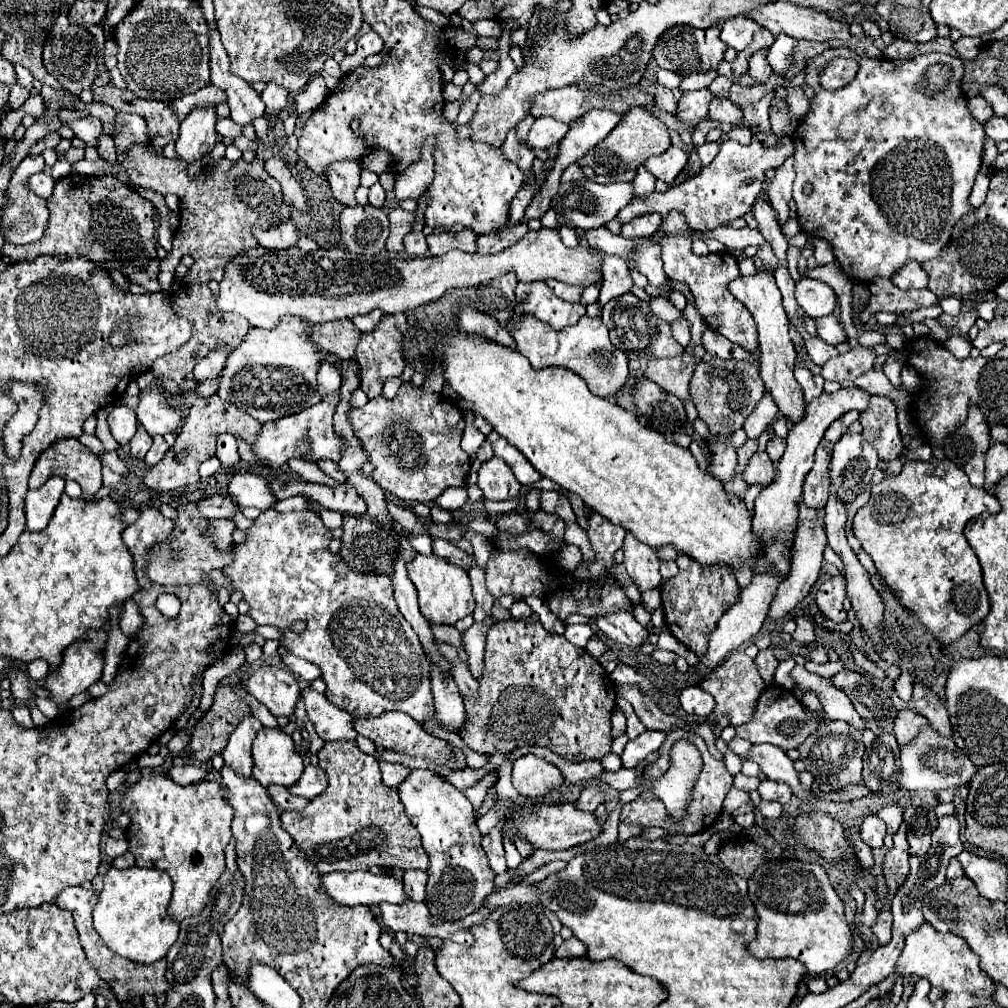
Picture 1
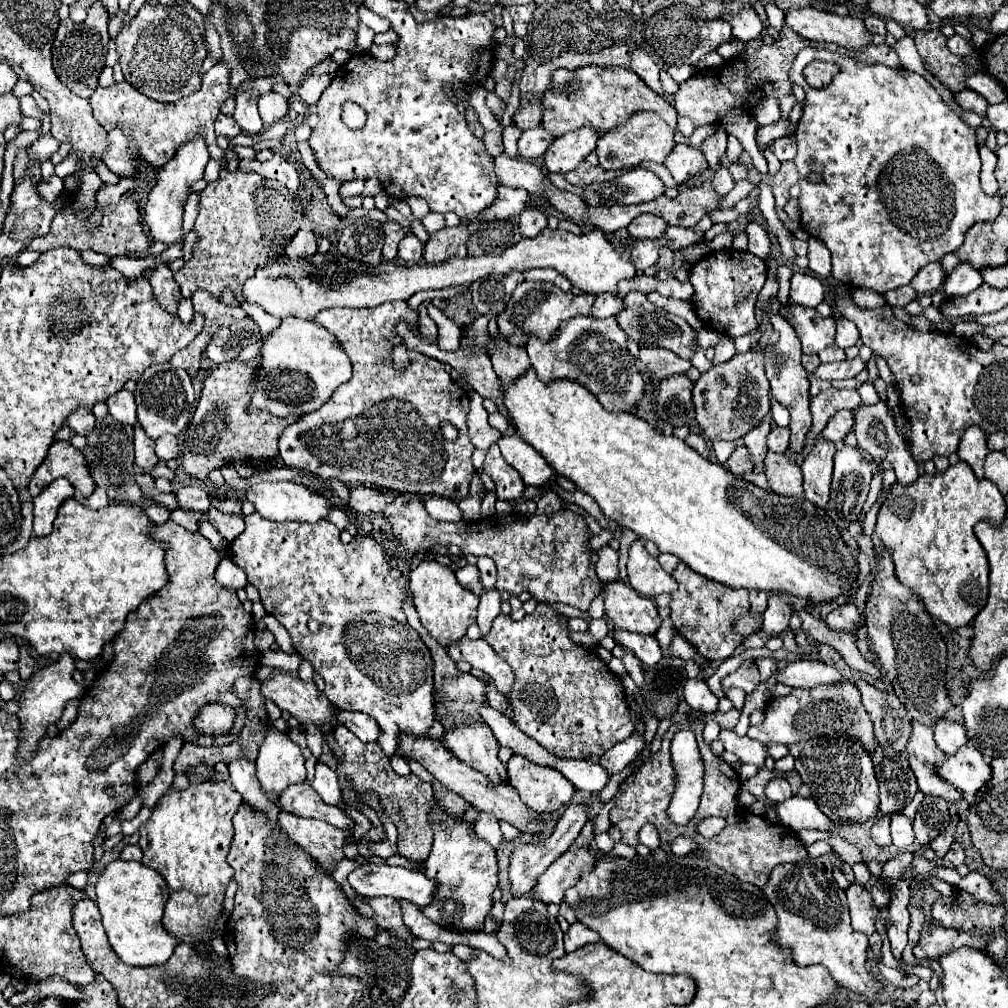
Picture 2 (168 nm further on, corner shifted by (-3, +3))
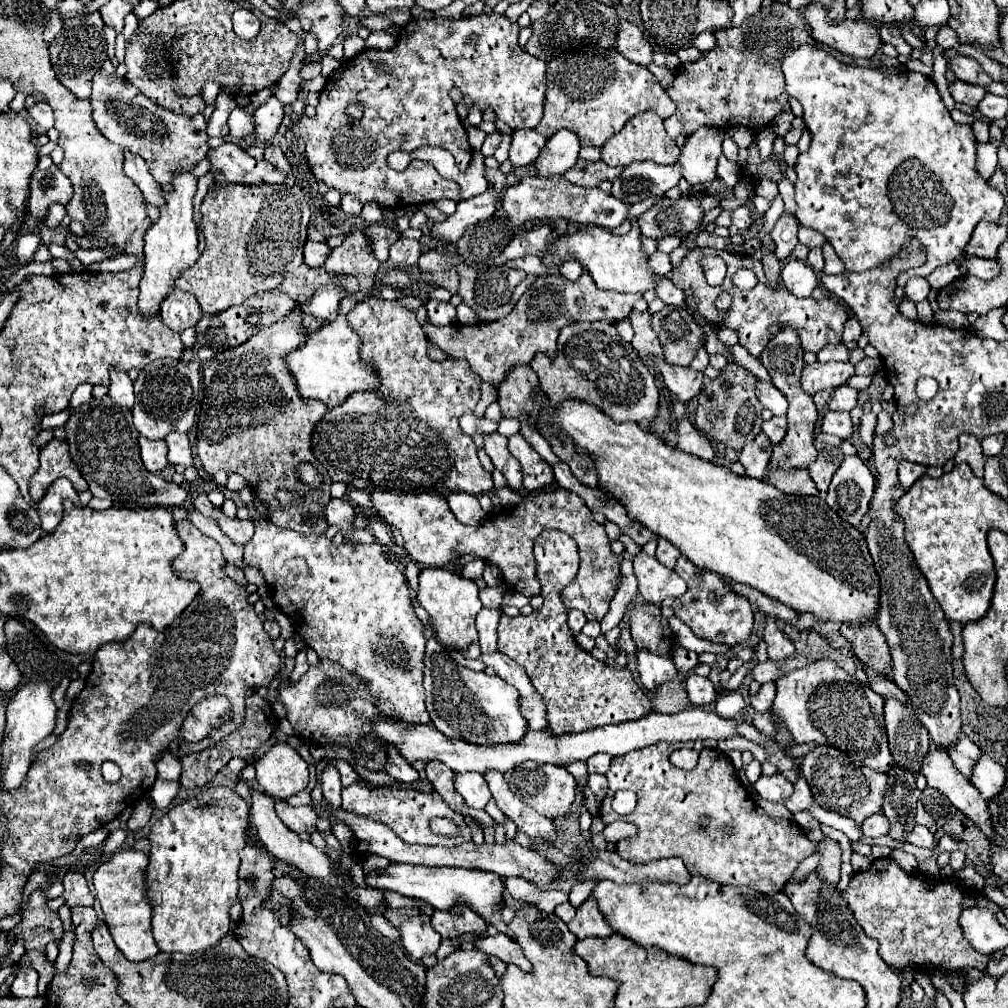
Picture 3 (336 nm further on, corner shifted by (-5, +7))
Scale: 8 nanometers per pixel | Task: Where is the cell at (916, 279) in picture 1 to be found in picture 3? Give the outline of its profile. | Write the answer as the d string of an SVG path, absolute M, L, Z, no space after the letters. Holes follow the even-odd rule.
M951 262L951 264L945 264L945 266L937 268L935 272L931 272L931 274L927 276L927 282L931 284L931 288L941 290L941 288L945 288L947 284L951 284L955 278L959 278L959 266L957 266L955 262Z

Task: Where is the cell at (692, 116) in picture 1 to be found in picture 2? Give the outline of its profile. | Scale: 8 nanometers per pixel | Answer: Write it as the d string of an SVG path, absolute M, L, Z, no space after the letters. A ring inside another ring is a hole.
M781 28L779 38L767 46L763 38L755 38L753 42L745 44L745 50L733 58L727 60L719 68L703 70L683 84L679 84L679 90L673 94L673 106L679 112L679 116L687 116L693 120L695 128L703 124L717 124L729 114L751 114L753 108L763 98L775 98L779 102L781 118L787 118L791 108L795 106L795 96L792 92L792 83L789 82L788 72L795 59L795 54L808 46L818 47L821 43L809 41L799 34L795 34L791 28Z

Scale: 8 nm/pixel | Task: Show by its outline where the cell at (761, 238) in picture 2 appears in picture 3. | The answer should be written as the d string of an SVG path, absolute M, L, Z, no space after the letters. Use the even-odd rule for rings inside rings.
M739 206L739 208L735 208L735 210L733 210L733 214L731 214L731 218L733 218L733 226L735 226L739 232L749 230L749 228L751 228L751 224L753 224L751 210L749 210L747 206Z

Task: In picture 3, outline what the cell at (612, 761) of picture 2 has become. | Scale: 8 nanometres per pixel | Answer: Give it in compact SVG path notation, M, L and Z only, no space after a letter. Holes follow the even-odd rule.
M595 754L587 760L587 768L589 768L589 774L597 772L597 774L605 774L609 768L611 768L611 760L613 756L611 754Z

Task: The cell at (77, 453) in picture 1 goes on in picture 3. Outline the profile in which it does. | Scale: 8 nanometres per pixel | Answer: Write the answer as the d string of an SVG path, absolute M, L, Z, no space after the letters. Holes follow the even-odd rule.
M53 438L49 444L41 448L41 466L31 478L31 498L35 504L43 498L49 484L55 482L57 478L69 478L77 492L89 488L79 468L69 456L69 444L65 440Z

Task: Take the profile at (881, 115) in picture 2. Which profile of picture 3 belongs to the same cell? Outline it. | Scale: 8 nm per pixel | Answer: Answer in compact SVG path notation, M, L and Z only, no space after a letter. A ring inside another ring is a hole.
M801 44L797 50L793 50L791 54L785 56L783 74L785 74L785 88L787 88L789 96L793 96L801 102L803 120L805 120L807 130L811 132L811 146L805 154L799 154L799 160L795 166L795 172L797 172L797 182L795 182L797 212L795 212L795 216L797 216L799 224L813 228L827 238L827 242L835 248L837 256L843 260L847 272L869 272L873 268L879 268L879 266L887 264L891 258L895 258L903 250L903 246L915 238L921 244L921 248L925 250L925 264L919 268L909 268L897 276L897 286L905 286L907 280L913 276L927 276L935 268L959 260L965 244L971 238L973 228L977 226L977 222L999 218L999 214L1005 206L1005 198L997 188L989 186L975 168L975 164L977 164L977 140L973 136L973 128L969 124L957 124L951 120L949 110L945 108L945 104L939 96L939 90L935 88L931 78L917 74L917 72L909 72L909 70L903 70L897 74L885 74L877 68L845 66L833 54L829 54L817 46L811 46L811 44Z

